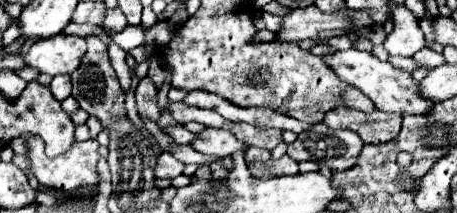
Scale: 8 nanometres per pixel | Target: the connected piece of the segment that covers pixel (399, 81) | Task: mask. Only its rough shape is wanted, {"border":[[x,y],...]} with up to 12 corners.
{"border":[[369,51],[323,59],[381,111],[423,115],[433,109],[409,71]]}

